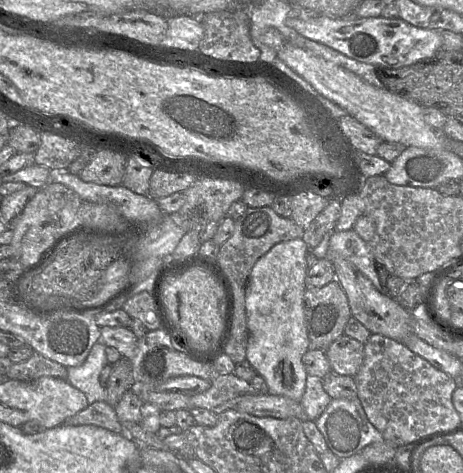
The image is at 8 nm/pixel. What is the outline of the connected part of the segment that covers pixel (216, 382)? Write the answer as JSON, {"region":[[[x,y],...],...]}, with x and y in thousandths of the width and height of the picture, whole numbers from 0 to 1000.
{"region":[[[505,789],[467,793],[443,829],[410,837],[410,860],[441,863],[469,877],[505,865],[521,839],[551,831],[540,808],[514,799]]]}

